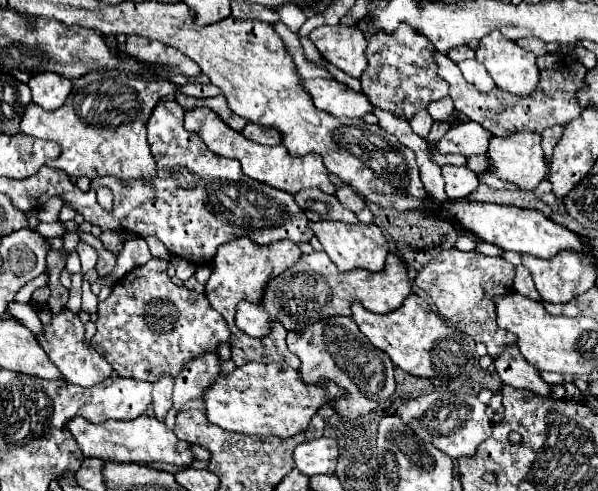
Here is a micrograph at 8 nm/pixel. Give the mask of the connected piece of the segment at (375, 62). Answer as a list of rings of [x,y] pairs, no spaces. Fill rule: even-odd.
[[[402,24],[394,34],[368,34],[368,32],[364,32],[366,36],[368,36],[368,50],[366,50],[366,56],[368,56],[368,68],[364,70],[364,74],[362,74],[362,78],[360,78],[360,82],[362,82],[362,88],[364,88],[364,94],[368,96],[368,100],[374,104],[374,106],[378,106],[378,108],[382,108],[382,110],[388,110],[388,112],[392,112],[394,116],[398,116],[398,118],[404,118],[404,120],[410,120],[418,110],[424,110],[432,100],[440,100],[440,98],[444,98],[444,96],[448,96],[448,84],[442,80],[442,78],[438,78],[436,76],[436,64],[434,64],[434,58],[432,58],[432,54],[434,54],[434,46],[428,42],[428,38],[424,38],[424,36],[420,36],[420,34],[416,34],[410,26],[406,26],[406,24]]]

